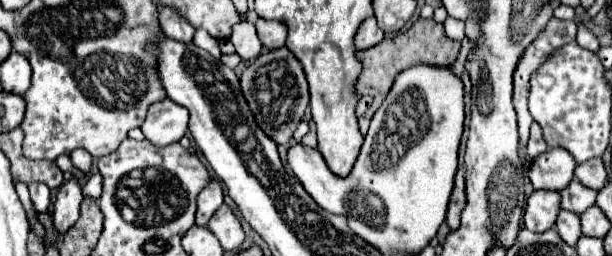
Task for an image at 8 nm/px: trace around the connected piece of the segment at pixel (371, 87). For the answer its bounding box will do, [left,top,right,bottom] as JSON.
[355,18,461,136]

